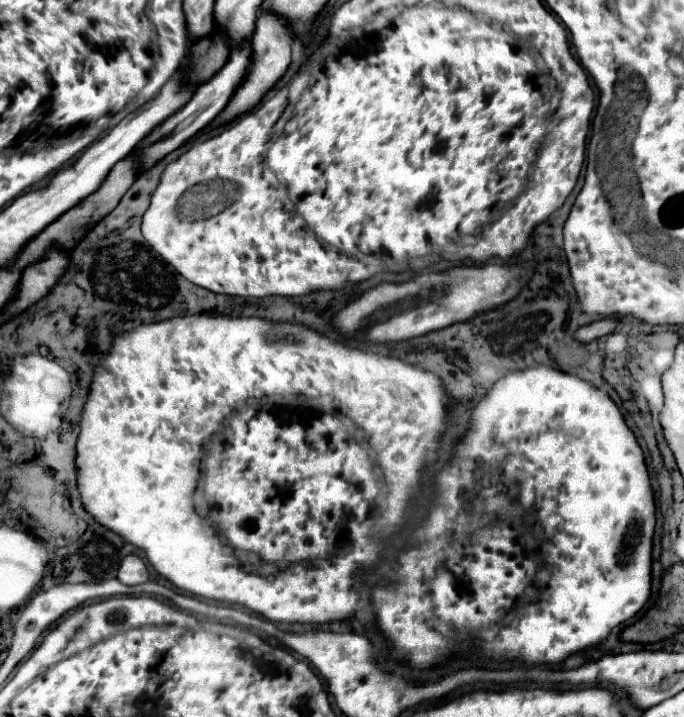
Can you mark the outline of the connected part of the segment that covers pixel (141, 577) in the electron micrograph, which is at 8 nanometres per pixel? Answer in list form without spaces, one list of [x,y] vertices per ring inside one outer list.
[[[130,554],[124,558],[124,562],[118,570],[118,580],[128,584],[128,586],[144,584],[148,580],[148,568],[136,554]]]

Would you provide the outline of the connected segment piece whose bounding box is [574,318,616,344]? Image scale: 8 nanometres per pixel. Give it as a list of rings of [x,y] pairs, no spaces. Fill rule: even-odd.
[[[604,318],[604,320],[598,320],[598,322],[592,322],[588,326],[582,326],[574,332],[574,340],[576,342],[582,342],[582,344],[588,344],[600,336],[606,336],[610,334],[612,330],[616,328],[616,320],[612,318]]]

